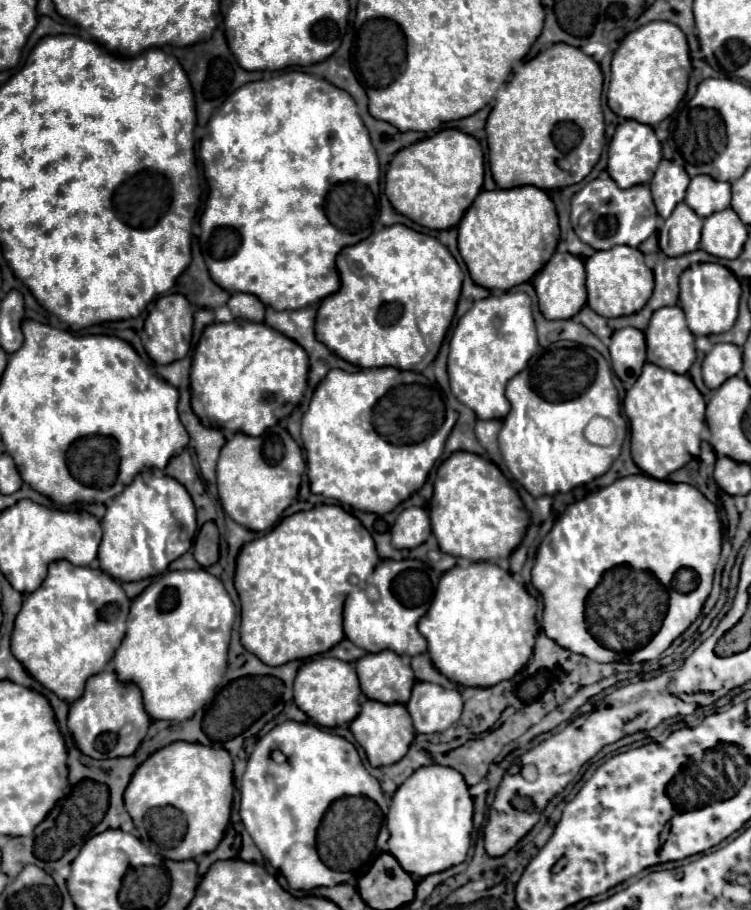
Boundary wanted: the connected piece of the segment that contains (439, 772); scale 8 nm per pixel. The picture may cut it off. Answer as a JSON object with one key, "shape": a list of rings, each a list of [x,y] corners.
{"shape":[[[430,764],[418,768],[392,796],[388,812],[390,854],[416,876],[448,870],[466,860],[472,832],[472,798],[460,772]]]}

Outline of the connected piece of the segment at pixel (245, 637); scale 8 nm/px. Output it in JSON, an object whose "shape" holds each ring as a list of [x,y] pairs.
{"shape":[[[316,506],[308,512],[296,512],[288,518],[284,518],[272,532],[268,532],[266,536],[254,540],[254,542],[248,542],[244,544],[244,548],[240,550],[238,554],[238,560],[236,560],[236,576],[234,576],[234,586],[236,586],[236,592],[240,596],[240,604],[242,604],[242,622],[240,622],[240,638],[242,638],[242,644],[248,652],[252,652],[254,656],[258,656],[264,664],[268,666],[282,666],[286,662],[292,662],[292,660],[302,660],[302,658],[310,658],[310,656],[316,656],[316,654],[324,654],[328,652],[332,646],[336,646],[338,642],[344,640],[344,630],[342,630],[342,606],[344,606],[344,600],[346,600],[346,594],[352,590],[352,584],[350,584],[350,578],[358,578],[360,586],[366,582],[366,578],[372,574],[374,566],[378,564],[378,554],[376,554],[376,548],[374,548],[374,540],[370,536],[370,532],[362,526],[362,522],[358,518],[354,518],[352,514],[348,514],[346,510],[342,510],[340,506]]]}

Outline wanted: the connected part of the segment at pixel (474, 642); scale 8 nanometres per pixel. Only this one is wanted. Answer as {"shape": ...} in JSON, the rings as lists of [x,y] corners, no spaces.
{"shape":[[[472,562],[468,566],[454,566],[442,574],[432,606],[418,622],[420,634],[428,642],[428,654],[432,664],[452,682],[462,686],[490,688],[502,680],[510,680],[520,672],[534,650],[534,638],[538,634],[536,624],[536,600],[518,584],[510,572],[492,562]]]}

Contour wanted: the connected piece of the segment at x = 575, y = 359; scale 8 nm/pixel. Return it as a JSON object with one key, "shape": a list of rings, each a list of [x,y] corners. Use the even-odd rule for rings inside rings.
{"shape":[[[556,342],[534,356],[506,386],[512,408],[498,436],[502,458],[514,480],[532,496],[570,492],[606,474],[620,454],[626,420],[620,412],[612,370],[594,348]]]}

